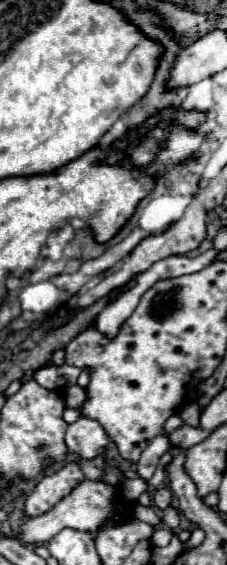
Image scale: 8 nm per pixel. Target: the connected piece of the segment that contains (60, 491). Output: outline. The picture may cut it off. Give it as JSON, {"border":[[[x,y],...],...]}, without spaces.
{"border":[[[69,462],[55,474],[43,476],[41,482],[25,500],[25,514],[35,518],[49,512],[61,498],[65,498],[81,480],[85,480],[79,464]]]}

